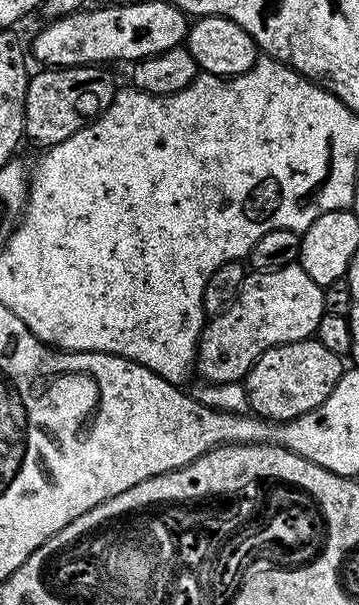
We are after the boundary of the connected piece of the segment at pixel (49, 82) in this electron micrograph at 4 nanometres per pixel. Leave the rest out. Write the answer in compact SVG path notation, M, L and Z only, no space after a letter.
M82 67L79 69L63 69L60 71L41 71L33 82L28 82L25 98L25 133L33 141L38 141L44 147L61 145L75 136L86 125L93 124L106 113L115 103L119 92L117 81L111 74L105 73L101 67Z

